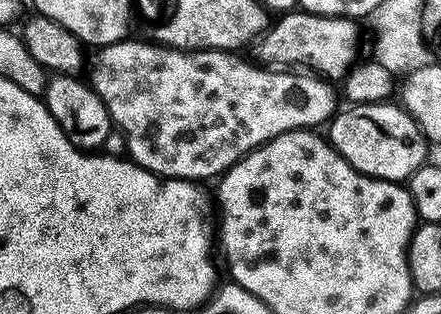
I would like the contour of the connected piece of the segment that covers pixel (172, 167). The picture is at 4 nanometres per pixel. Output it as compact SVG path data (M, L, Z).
M124 41L114 43L108 47L98 48L94 52L95 64L90 64L89 84L97 93L97 97L101 97L101 101L105 103L111 114L112 124L121 132L126 150L131 150L130 158L139 166L152 171L155 175L160 175L162 179L184 179L190 183L202 184L203 179L215 179L218 175L226 176L230 172L233 165L237 165L243 156L250 155L252 151L265 144L273 142L277 137L288 135L290 131L301 131L304 129L319 129L319 126L330 124L340 110L341 95L338 90L335 91L330 82L322 77L316 77L311 73L292 73L287 69L268 69L266 66L260 65L250 58L242 59L244 56L239 53L229 51L174 51L172 47L161 47L154 41L148 43L131 43L132 41Z

